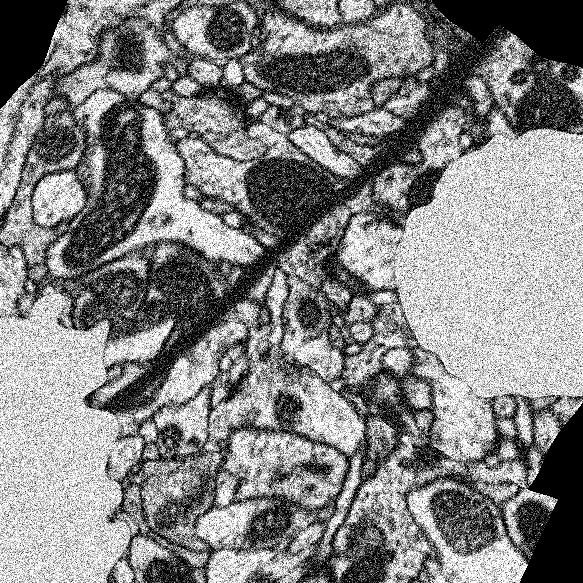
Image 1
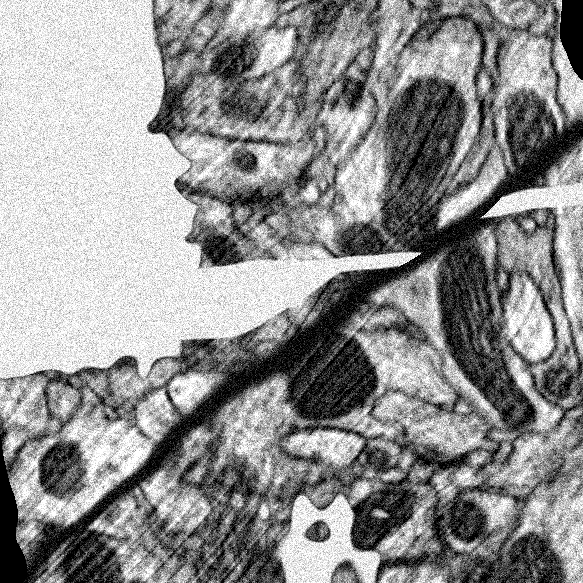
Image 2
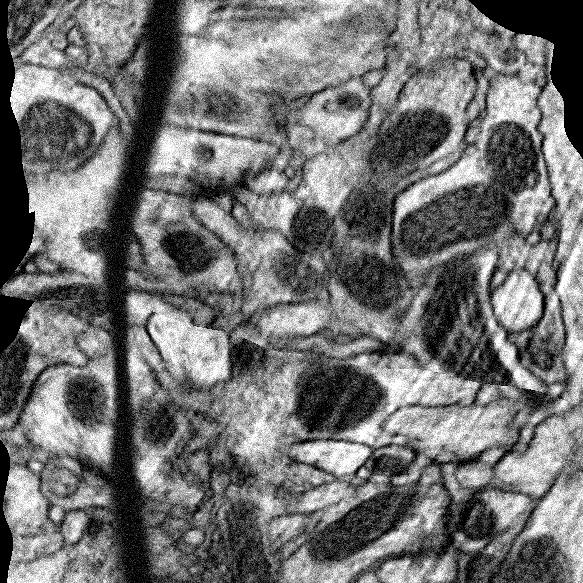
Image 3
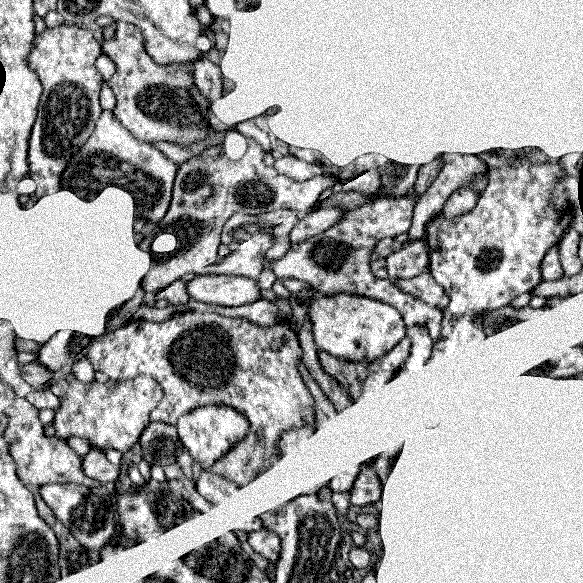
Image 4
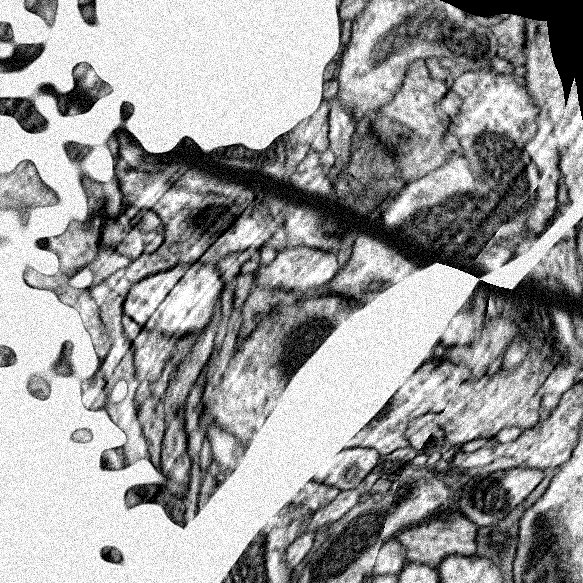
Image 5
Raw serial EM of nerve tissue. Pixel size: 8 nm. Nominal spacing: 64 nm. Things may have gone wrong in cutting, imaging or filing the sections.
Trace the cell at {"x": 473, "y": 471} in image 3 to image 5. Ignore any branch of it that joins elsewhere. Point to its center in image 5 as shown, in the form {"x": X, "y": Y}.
{"x": 465, "y": 461}

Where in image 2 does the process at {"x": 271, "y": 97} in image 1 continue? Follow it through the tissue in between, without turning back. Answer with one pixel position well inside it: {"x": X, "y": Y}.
{"x": 396, "y": 475}

